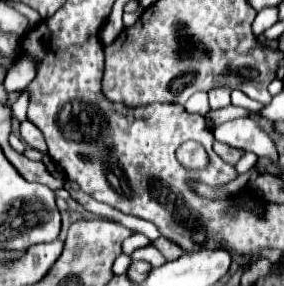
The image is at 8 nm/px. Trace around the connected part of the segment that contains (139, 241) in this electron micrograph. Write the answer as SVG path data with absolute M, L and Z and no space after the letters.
M131 235L125 243L123 243L123 253L125 255L131 255L135 249L141 249L141 247L147 247L151 241L145 237L145 235Z

